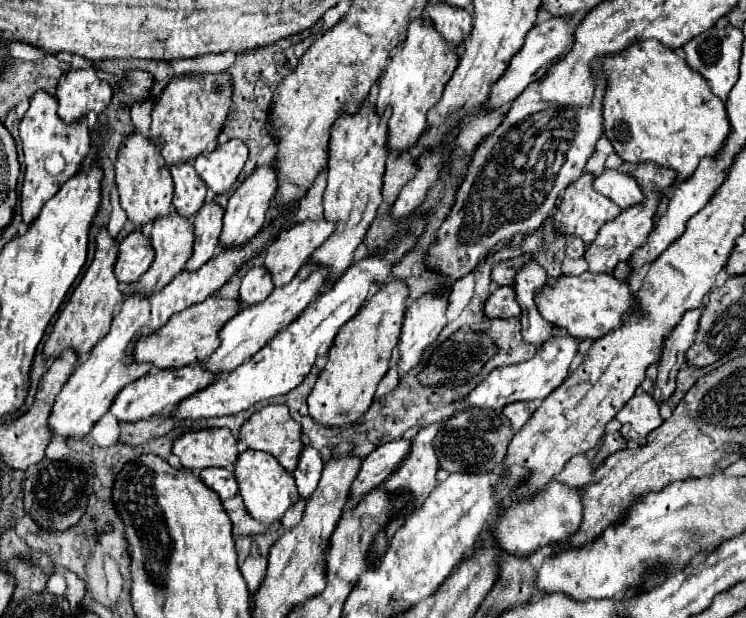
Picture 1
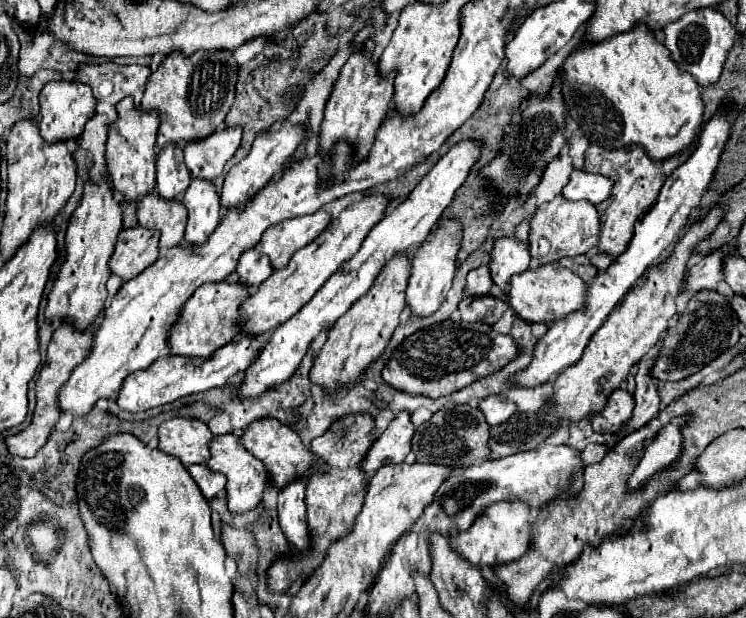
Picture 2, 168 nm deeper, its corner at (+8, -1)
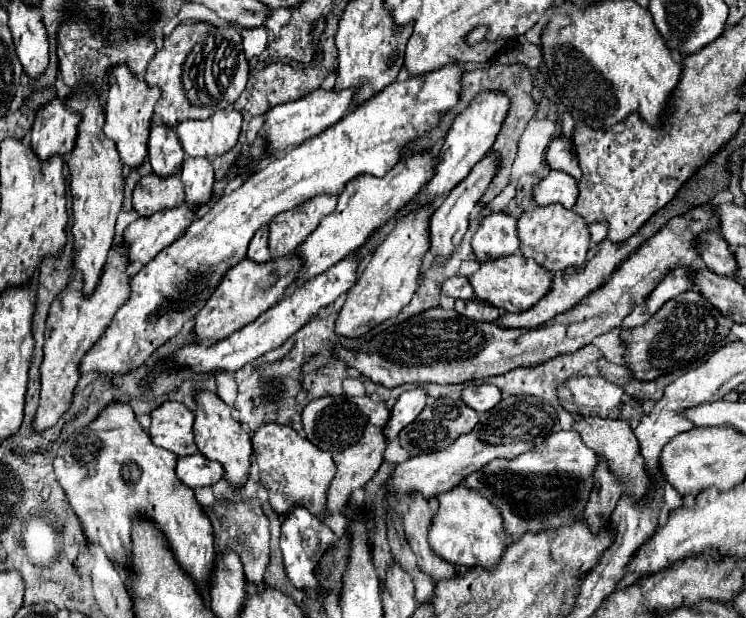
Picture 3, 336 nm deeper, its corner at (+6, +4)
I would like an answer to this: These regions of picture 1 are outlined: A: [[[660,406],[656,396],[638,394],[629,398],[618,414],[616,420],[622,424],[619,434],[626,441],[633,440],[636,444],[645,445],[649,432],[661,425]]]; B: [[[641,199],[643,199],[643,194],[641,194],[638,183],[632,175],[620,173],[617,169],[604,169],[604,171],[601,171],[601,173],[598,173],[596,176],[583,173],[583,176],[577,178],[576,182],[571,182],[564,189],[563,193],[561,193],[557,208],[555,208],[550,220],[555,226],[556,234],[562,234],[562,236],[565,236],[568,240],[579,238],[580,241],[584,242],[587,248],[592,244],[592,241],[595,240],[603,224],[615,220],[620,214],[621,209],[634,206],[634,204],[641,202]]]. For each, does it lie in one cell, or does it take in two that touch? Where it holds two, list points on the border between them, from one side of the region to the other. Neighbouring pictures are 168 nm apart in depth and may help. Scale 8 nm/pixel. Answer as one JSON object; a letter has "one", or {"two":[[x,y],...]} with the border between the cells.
{"A":"one","B":{"two":[[595,176],[592,179],[591,186],[597,192],[602,193],[613,201],[620,209]]}}

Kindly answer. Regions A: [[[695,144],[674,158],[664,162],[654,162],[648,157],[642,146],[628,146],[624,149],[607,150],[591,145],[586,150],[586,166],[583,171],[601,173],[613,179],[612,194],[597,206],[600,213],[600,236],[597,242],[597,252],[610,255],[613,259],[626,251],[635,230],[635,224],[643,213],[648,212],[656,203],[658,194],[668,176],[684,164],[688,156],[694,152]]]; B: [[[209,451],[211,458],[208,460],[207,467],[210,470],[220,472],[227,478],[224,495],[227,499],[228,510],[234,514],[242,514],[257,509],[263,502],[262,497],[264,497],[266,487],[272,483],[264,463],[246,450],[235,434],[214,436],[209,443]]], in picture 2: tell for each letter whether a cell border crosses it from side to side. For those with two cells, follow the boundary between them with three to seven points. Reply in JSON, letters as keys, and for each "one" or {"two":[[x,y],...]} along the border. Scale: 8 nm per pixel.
{"A":"one","B":"one"}

